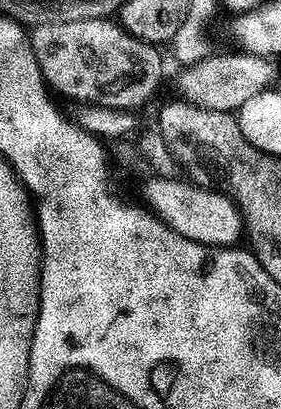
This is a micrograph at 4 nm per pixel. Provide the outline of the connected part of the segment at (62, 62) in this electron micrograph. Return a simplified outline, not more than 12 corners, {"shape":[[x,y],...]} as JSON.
{"shape":[[109,17],[36,24],[46,84],[137,109],[160,50]]}

